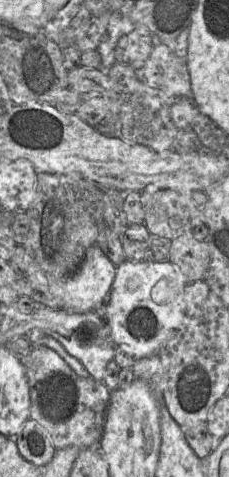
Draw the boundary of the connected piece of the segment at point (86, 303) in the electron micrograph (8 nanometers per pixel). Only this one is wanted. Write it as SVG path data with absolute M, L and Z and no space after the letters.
M91 246L86 251L78 269L66 281L63 309L74 312L88 312L103 302L107 304L108 295L116 275L116 268L98 246Z

